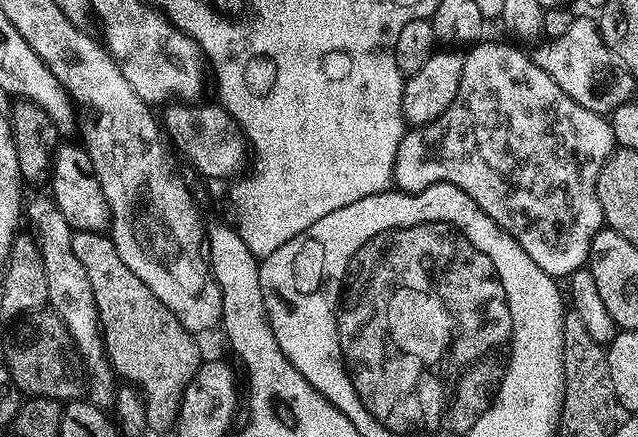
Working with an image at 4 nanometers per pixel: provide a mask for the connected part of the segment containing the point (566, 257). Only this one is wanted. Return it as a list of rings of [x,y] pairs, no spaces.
[[[480,42],[474,45],[468,51],[471,53],[463,56],[460,85],[457,87],[456,97],[453,98],[452,104],[445,112],[441,113],[436,120],[429,121],[428,124],[404,131],[395,159],[394,187],[398,191],[412,194],[434,184],[452,184],[465,190],[465,194],[469,194],[469,198],[473,198],[473,202],[477,202],[477,206],[481,206],[481,210],[485,210],[485,214],[489,214],[489,218],[493,218],[493,222],[497,222],[497,226],[504,228],[519,243],[521,250],[525,250],[525,254],[529,254],[529,258],[533,258],[533,262],[537,262],[537,266],[541,266],[541,270],[545,270],[545,274],[549,274],[552,278],[570,277],[571,273],[586,265],[593,238],[605,224],[601,202],[597,198],[597,178],[601,174],[603,163],[617,148],[611,121],[606,115],[593,110],[585,110],[585,106],[573,102],[573,98],[569,98],[569,94],[565,94],[565,90],[561,90],[561,86],[557,86],[557,82],[553,82],[553,78],[548,72],[541,70],[541,66],[537,66],[528,53],[526,56],[521,49],[514,48],[514,46],[519,46],[514,43],[511,43],[512,45],[487,43]]]

